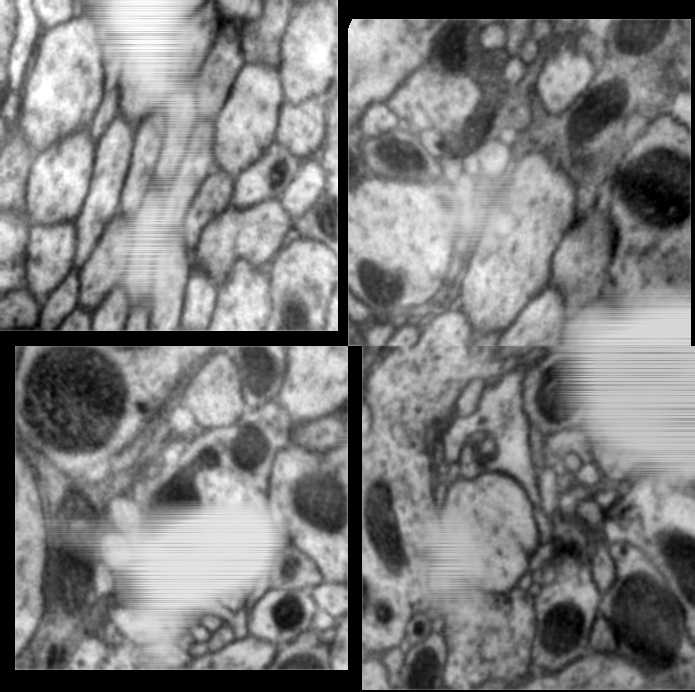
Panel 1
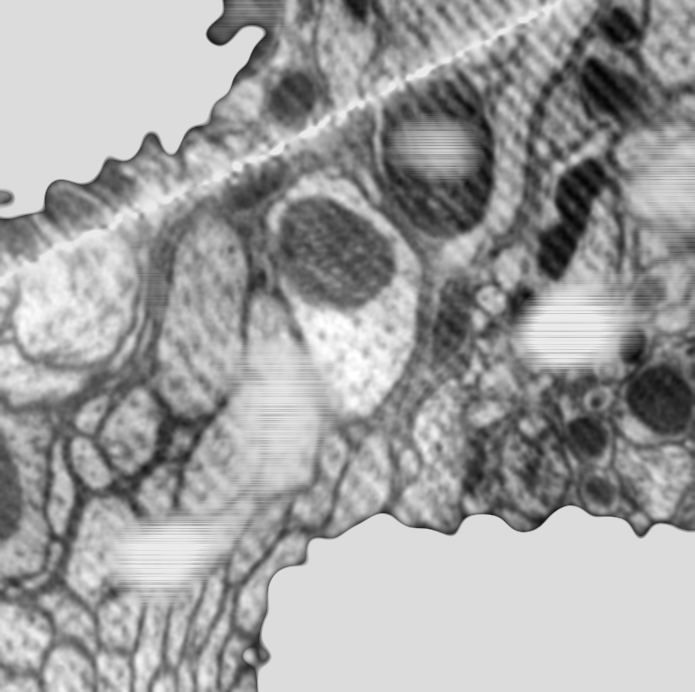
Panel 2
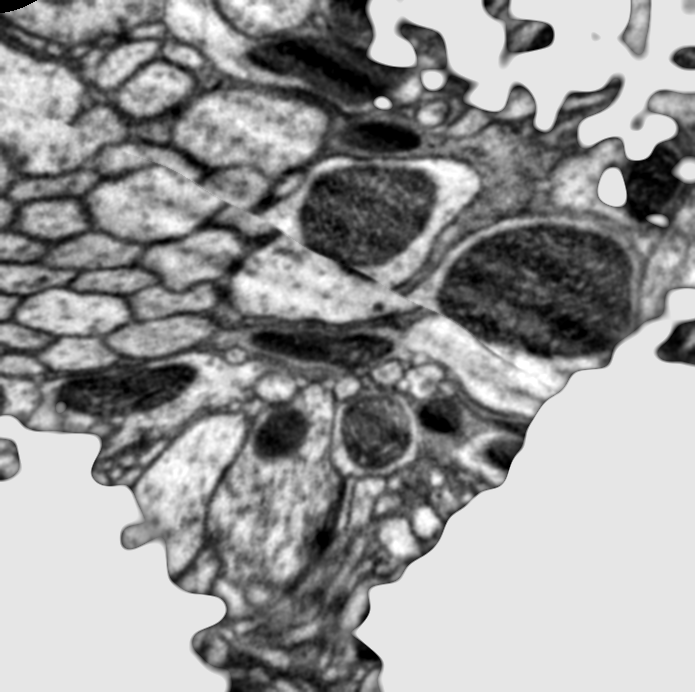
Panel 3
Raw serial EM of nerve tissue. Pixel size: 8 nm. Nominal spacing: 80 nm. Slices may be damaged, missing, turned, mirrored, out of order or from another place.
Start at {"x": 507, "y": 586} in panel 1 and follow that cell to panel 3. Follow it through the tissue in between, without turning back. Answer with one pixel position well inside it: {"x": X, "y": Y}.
{"x": 163, "y": 520}

